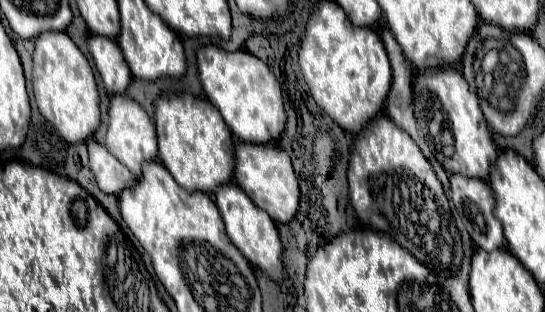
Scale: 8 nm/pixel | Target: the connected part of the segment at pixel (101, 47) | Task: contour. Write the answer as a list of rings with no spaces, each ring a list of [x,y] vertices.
[[[90,36],[88,48],[92,52],[94,64],[102,76],[106,90],[110,94],[124,94],[132,82],[132,74],[128,72],[128,64],[124,64],[120,46],[104,36]]]

